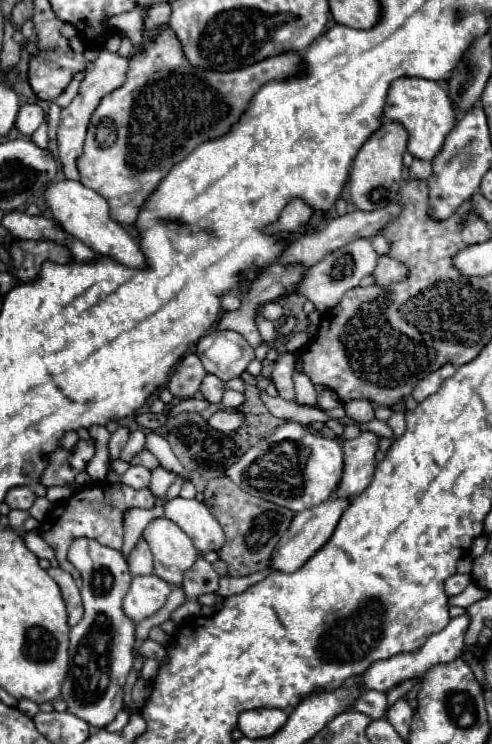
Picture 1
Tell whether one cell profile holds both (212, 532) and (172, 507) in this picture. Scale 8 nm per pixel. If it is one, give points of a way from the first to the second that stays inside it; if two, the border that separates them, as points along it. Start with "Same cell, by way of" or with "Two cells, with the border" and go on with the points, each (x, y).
Same cell, by way of (209, 528)

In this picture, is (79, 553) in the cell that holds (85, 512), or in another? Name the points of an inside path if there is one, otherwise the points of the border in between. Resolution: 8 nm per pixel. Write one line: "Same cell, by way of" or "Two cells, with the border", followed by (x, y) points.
Two cells, with the border (79, 579), (79, 571), (67, 558), (70, 545), (76, 539), (87, 537), (95, 539), (98, 543), (102, 543), (102, 545), (122, 550)

